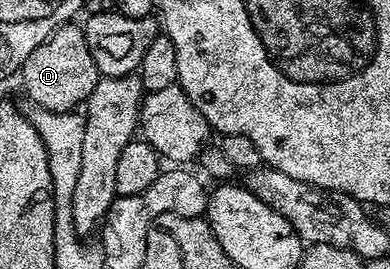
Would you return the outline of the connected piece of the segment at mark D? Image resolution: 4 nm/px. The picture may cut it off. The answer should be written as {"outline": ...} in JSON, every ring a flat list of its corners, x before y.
{"outline":[[65,24,56,29,49,38,25,60,22,67,24,90,32,106,46,108,50,114,67,114,83,107,94,84,102,77,90,56,90,44,86,44,83,25]]}

